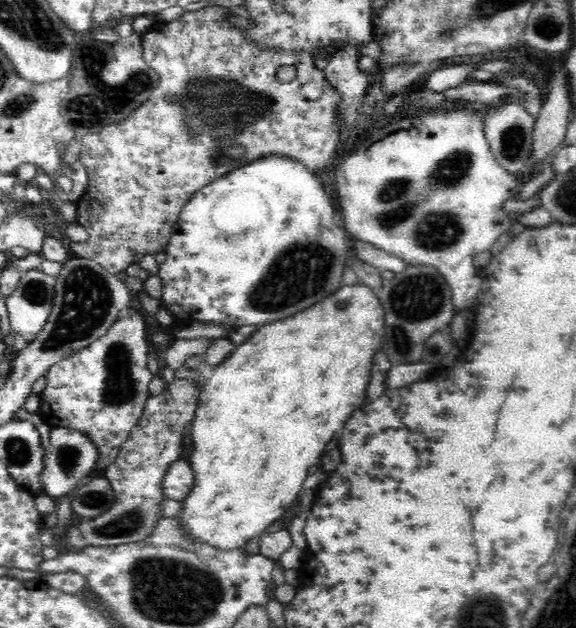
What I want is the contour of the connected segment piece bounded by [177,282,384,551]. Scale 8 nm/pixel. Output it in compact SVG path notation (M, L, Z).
M359 282L352 286L342 286L338 292L334 292L326 300L322 300L302 312L296 312L290 318L262 326L260 330L257 329L253 332L245 342L236 346L228 358L225 358L214 369L210 369L202 383L203 389L198 396L198 406L189 428L194 448L188 461L194 469L194 488L182 501L182 505L183 502L184 505L181 517L177 518L185 527L184 533L192 539L196 537L196 539L222 549L222 551L244 550L244 545L248 540L260 538L270 525L275 524L298 501L300 489L308 476L308 468L320 462L322 448L326 448L326 444L332 440L336 430L340 430L346 424L346 420L352 416L352 412L366 400L366 386L370 382L372 360L374 360L374 354L382 348L382 344L380 344L382 340L384 340L384 308L382 308L378 296L374 294L374 288Z

